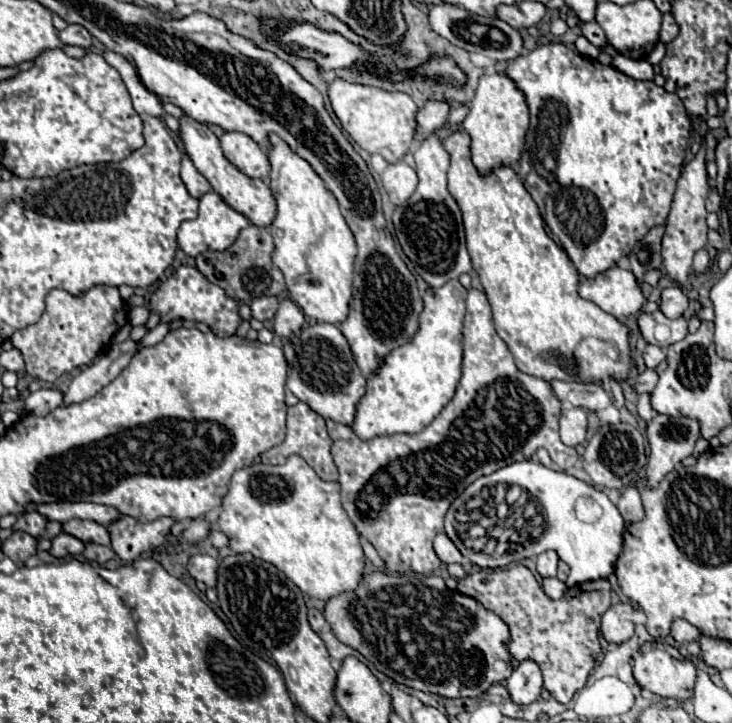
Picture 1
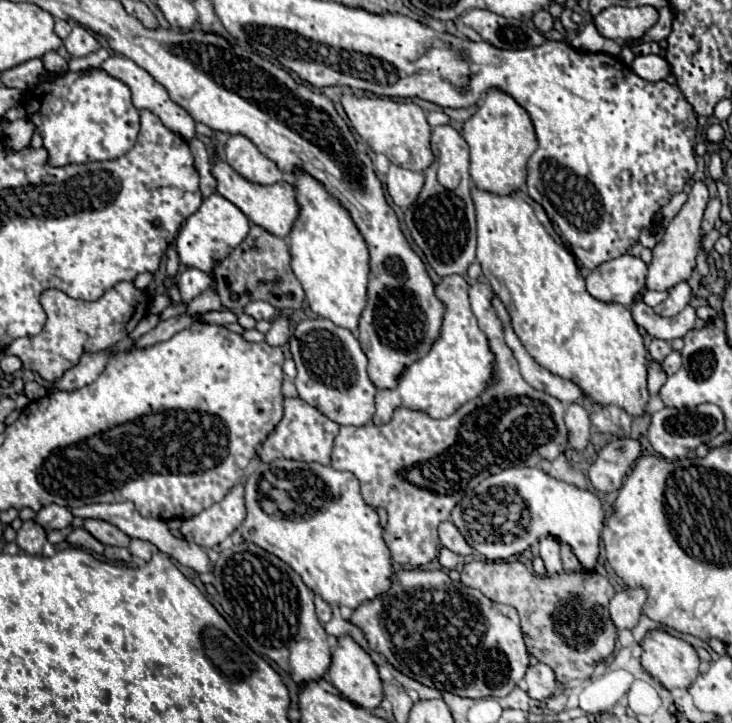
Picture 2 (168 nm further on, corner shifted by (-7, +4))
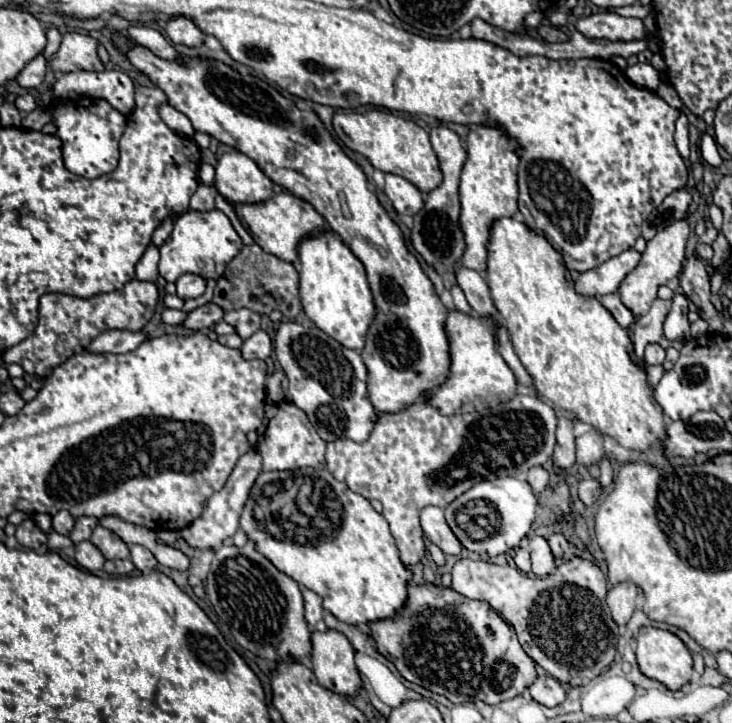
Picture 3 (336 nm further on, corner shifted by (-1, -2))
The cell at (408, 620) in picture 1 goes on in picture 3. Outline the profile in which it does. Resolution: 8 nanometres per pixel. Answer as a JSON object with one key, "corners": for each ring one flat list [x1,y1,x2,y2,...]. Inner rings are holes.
{"corners":[[414,585,408,589,408,605,396,615,396,619,384,619,384,621,378,621,378,623,370,623,370,629,374,631,372,639,378,647,378,651,388,657,396,669,402,673,404,679,412,681,412,683,418,683,422,685,424,689,432,691,432,693,438,693,438,695,444,695,448,697,452,703,466,703,466,701,484,701,488,705,496,705,500,701,506,701,506,699,514,699,518,695,524,693,524,689,528,689,534,681,536,681,536,663,526,655,526,651,522,649,518,637,516,637,516,631,512,629,512,625,500,617,500,613,496,613,488,603,484,601,474,601,474,599,468,599,460,593,456,593,454,589,446,589,446,587,436,587,436,585]]}

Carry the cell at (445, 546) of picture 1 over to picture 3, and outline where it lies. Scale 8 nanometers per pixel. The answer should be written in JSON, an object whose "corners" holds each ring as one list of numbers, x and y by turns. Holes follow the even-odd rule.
{"corners":[[424,507,420,511,420,525,424,529,424,535,438,545,444,553,448,555,460,555,462,545,456,539,456,535,452,533,452,529,448,527,446,519,444,519,444,511,440,507]]}

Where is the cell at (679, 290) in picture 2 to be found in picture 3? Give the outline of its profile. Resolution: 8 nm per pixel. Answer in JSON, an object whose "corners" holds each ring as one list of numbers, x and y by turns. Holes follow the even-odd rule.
{"corners":[[654,299,650,311,646,315,642,315,640,319,636,319,632,341,634,341,634,351,636,351,638,361,644,359,644,347,648,343,658,343,660,341,662,325,664,325,664,319,666,319,668,311,670,311,670,301]]}

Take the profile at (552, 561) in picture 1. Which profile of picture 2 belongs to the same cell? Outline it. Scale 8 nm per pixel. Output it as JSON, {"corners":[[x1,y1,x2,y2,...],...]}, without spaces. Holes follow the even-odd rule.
{"corners":[[544,537,540,541,540,557,548,569,548,575,562,573,562,561,560,561,560,543,552,537]]}

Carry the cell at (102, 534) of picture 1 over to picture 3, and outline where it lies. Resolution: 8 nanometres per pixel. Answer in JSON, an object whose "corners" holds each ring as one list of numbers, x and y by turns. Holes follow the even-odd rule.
{"corners":[[98,525,98,527,94,529,90,541,102,551,102,555,104,555,106,559,126,559,126,557,130,557,128,545,126,545,114,531,110,531,110,529,106,529,106,527,100,527,100,525]]}

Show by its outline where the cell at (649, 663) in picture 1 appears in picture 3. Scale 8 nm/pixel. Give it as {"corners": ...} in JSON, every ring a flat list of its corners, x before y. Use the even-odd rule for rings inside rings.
{"corners":[[640,627,636,641,638,641,638,645,636,645,636,661,638,661,640,671,646,677,664,683,672,691,682,689,690,681,690,675,692,675,692,655,690,655,688,647,680,641,680,637,676,637,674,633,670,633,666,629]]}

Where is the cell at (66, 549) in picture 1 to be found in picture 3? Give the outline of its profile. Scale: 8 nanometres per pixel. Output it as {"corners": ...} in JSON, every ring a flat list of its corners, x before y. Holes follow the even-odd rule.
{"corners":[[80,541,76,545,76,551,74,551,74,559,88,571,96,571,96,569,102,569,104,567,104,555,90,543,90,541]]}

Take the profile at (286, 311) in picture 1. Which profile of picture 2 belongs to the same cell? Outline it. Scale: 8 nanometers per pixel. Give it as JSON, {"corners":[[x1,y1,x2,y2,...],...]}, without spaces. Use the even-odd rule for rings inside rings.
{"corners":[[276,317,272,321,272,327,270,331,266,333,266,343,268,345,286,345,288,339,292,337,292,331,290,331,290,317]]}

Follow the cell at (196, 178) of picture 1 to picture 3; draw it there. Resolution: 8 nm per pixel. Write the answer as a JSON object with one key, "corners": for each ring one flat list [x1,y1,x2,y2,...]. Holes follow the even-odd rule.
{"corners":[[198,185,196,193,190,199,190,209,194,209,194,211,212,211,212,209,216,209,214,207,214,197,216,197,214,187]]}

